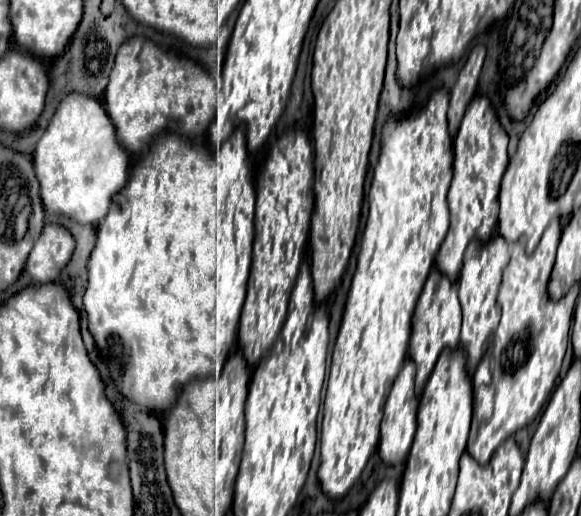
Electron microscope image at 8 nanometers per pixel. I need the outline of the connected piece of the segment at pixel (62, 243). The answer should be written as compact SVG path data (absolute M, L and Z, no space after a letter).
M47 222L41 236L31 250L25 270L37 282L53 282L59 278L61 268L69 262L75 248L75 240L67 228L55 222Z

